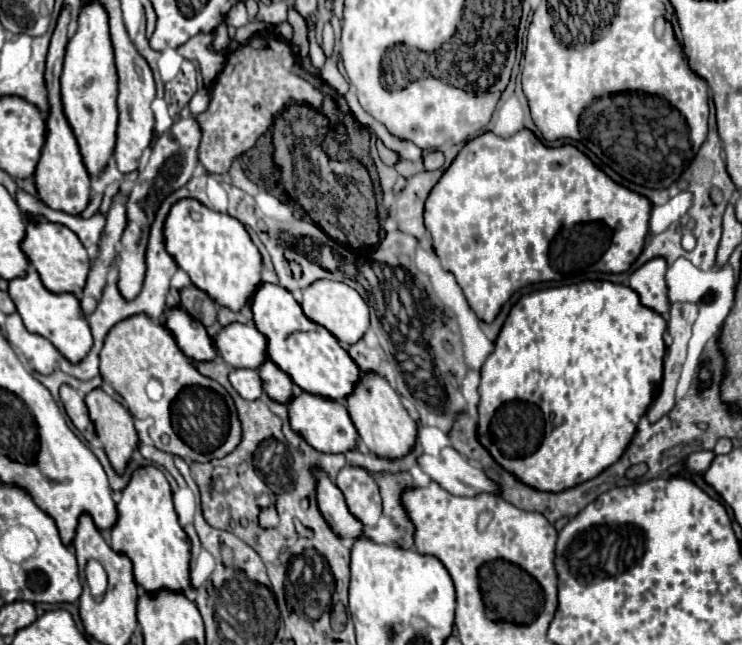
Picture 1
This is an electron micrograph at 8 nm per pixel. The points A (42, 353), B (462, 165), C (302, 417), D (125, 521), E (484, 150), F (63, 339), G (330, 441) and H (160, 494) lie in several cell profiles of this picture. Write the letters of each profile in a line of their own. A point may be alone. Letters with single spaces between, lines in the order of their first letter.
A
B E
C G
D H
F

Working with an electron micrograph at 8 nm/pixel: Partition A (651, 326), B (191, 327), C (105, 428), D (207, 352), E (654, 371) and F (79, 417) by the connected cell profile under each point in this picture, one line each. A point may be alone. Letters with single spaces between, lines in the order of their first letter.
A E
B D
C
F

